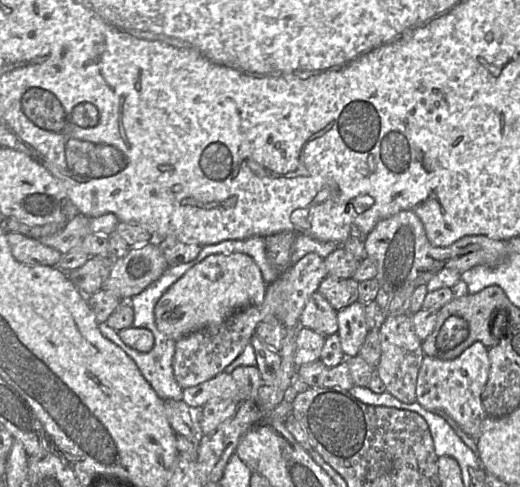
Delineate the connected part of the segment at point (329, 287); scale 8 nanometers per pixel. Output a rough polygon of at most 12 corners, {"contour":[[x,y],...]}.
{"contour":[[327,276],[317,291],[338,311],[358,302],[359,283]]}

